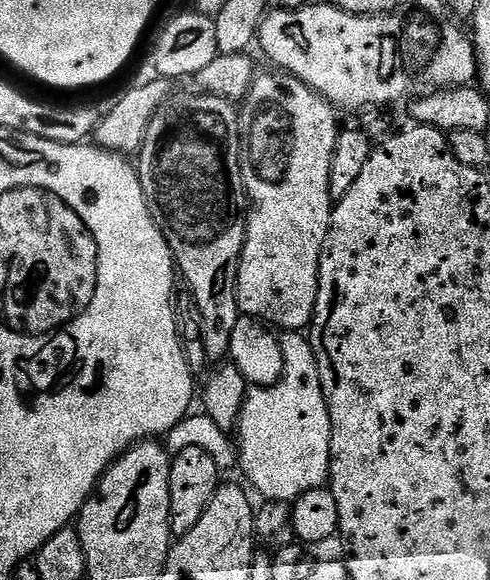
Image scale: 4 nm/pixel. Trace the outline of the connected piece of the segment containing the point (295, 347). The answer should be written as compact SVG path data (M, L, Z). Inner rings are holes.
M288 332L280 338L280 347L284 361L282 376L273 386L249 389L242 404L240 418L236 421L234 438L240 441L240 466L248 477L247 485L253 491L256 489L261 494L261 499L291 504L298 496L311 490L319 490L327 483L332 425L311 341L303 333Z

